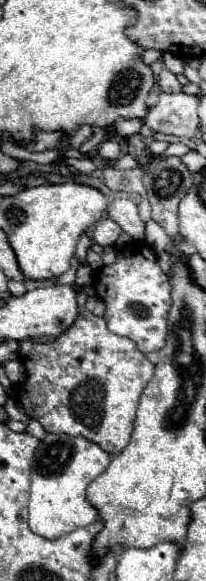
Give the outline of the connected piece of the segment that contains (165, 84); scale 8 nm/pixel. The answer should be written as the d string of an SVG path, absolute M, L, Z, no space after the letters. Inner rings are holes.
M167 69L161 71L157 83L159 83L161 91L165 91L165 93L177 93L177 91L181 91L181 83L179 83L177 77L175 77L171 71L167 71Z

